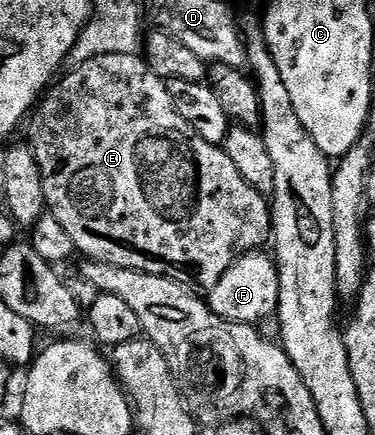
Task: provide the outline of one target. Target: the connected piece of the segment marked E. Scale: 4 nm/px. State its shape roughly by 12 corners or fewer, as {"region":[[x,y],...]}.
{"region":[[98,53],[27,141],[82,258],[214,289],[266,194],[144,56]]}

